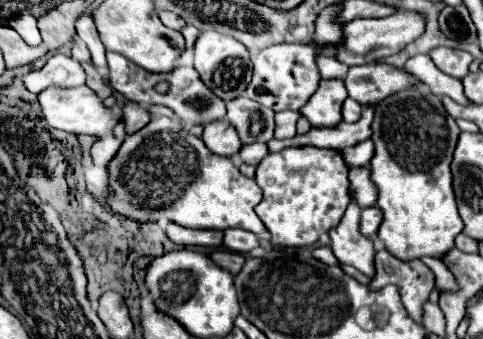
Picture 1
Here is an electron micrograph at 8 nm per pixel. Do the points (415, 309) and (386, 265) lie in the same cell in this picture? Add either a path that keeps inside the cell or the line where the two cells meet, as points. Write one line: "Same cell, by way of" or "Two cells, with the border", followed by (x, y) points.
Same cell, by way of (408, 297)

